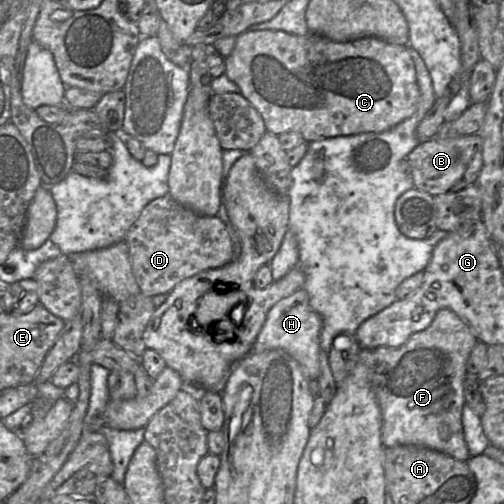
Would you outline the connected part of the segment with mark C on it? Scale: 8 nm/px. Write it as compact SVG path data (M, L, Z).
M247 30L236 37L232 53L225 58L224 74L239 87L240 94L243 95L261 115L267 132L274 135L280 135L286 132L297 132L302 135L305 142L319 141L338 136L388 131L409 118L416 111L420 97L416 70L408 50L408 45L389 44L375 37L362 37L348 42L335 42L325 36L312 32L307 35L293 35L277 30Z

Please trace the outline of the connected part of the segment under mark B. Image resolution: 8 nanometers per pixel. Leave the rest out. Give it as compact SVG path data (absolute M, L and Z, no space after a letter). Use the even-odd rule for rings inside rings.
M480 134L458 138L441 139L433 137L411 151L406 159L411 167L410 177L414 187L432 196L457 192L476 184L483 164L483 140Z

